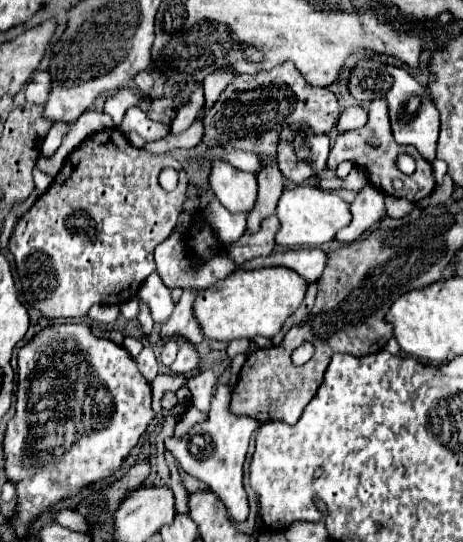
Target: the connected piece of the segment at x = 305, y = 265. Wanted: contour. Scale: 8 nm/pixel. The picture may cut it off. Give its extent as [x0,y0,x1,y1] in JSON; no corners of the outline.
[243,249,327,283]

